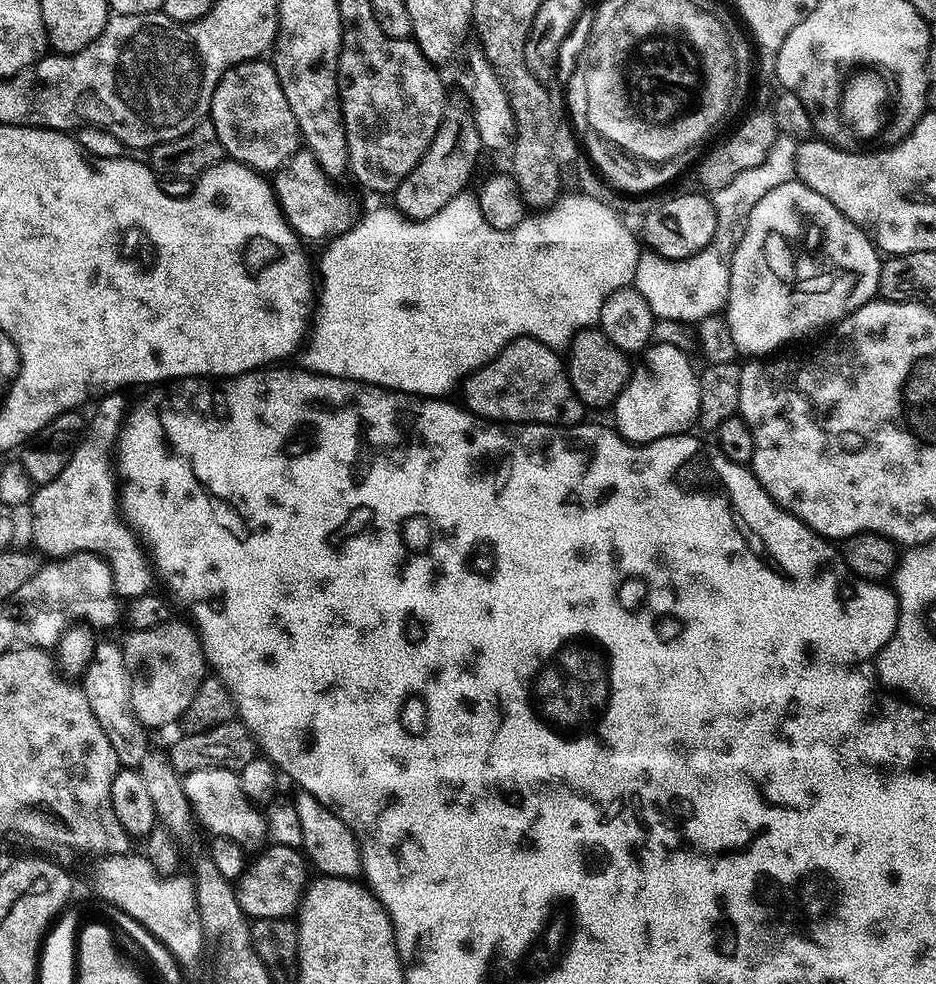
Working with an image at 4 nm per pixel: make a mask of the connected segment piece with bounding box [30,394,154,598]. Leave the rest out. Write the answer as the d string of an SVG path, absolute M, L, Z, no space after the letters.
M104 394L99 397L100 405L92 420L90 416L87 421L84 434L62 474L33 491L30 501L32 540L37 544L35 547L41 553L46 552L45 555L50 558L73 556L76 552L99 553L113 572L117 595L120 598L135 598L147 596L153 591L154 568L137 533L126 523L118 499L114 453L118 448L120 429L126 421L124 400L120 396L123 395Z

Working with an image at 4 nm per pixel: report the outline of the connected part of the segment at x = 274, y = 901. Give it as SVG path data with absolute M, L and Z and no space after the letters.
M271 844L257 855L261 856L245 869L235 885L238 902L245 916L252 920L287 920L295 917L310 883L310 865L300 848L291 848L288 844Z

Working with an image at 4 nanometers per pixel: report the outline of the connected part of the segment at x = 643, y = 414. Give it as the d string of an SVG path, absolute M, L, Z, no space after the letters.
M653 343L642 352L644 361L631 369L628 381L618 394L614 411L616 421L614 427L623 440L632 444L649 444L658 438L678 436L689 431L691 424L697 423L700 415L700 372L692 365L689 353L676 344Z

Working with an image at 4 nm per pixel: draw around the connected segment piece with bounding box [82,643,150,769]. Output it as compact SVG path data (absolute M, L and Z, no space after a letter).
M97 643L83 667L82 678L86 702L90 702L94 718L98 718L98 726L106 730L106 738L110 738L110 746L114 746L114 754L118 754L123 767L137 769L150 750L150 732L132 709L132 674L128 670L123 647L119 643Z

